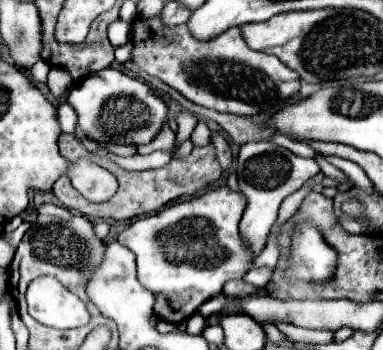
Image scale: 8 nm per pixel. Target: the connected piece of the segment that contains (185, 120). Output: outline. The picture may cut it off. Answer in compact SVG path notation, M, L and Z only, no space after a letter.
M179 113L177 115L177 123L179 123L179 131L177 131L177 139L175 139L175 145L177 147L181 147L187 139L189 139L189 135L191 135L191 131L193 131L193 127L197 125L197 119L193 117L193 115L187 115L187 113Z

